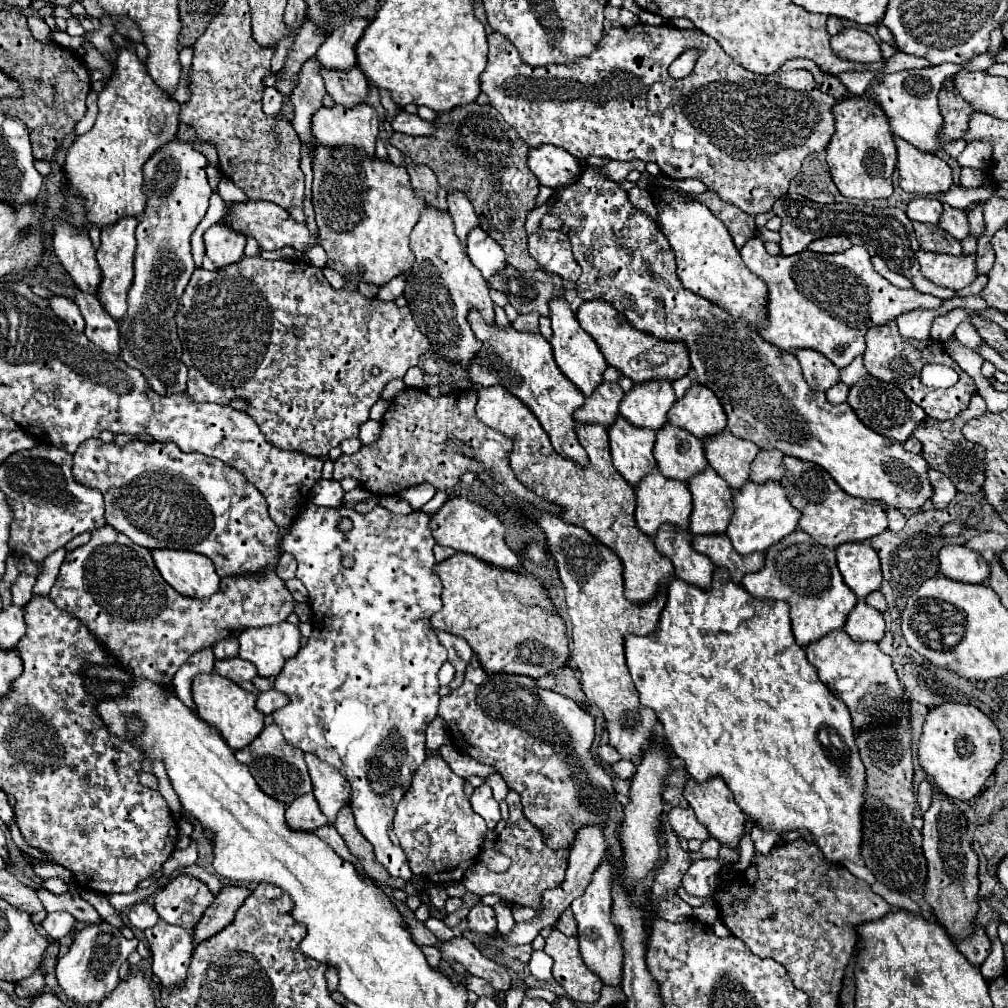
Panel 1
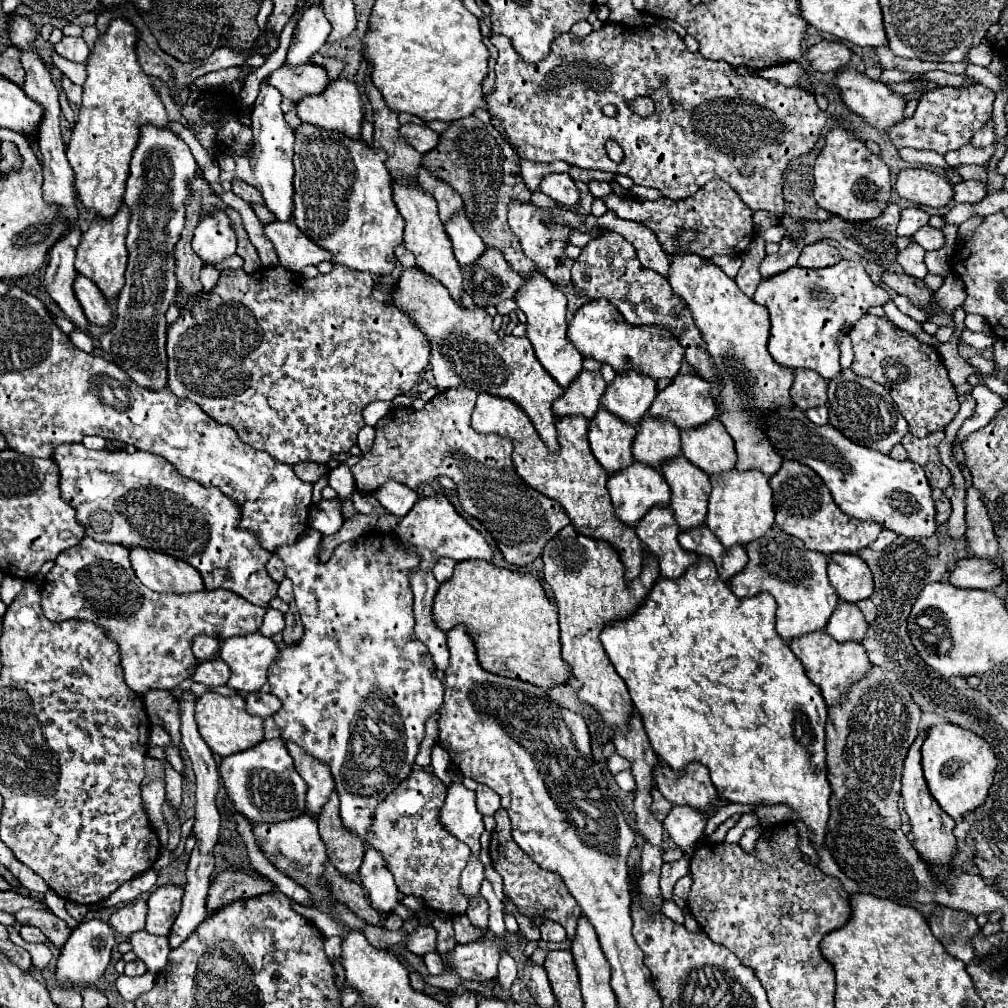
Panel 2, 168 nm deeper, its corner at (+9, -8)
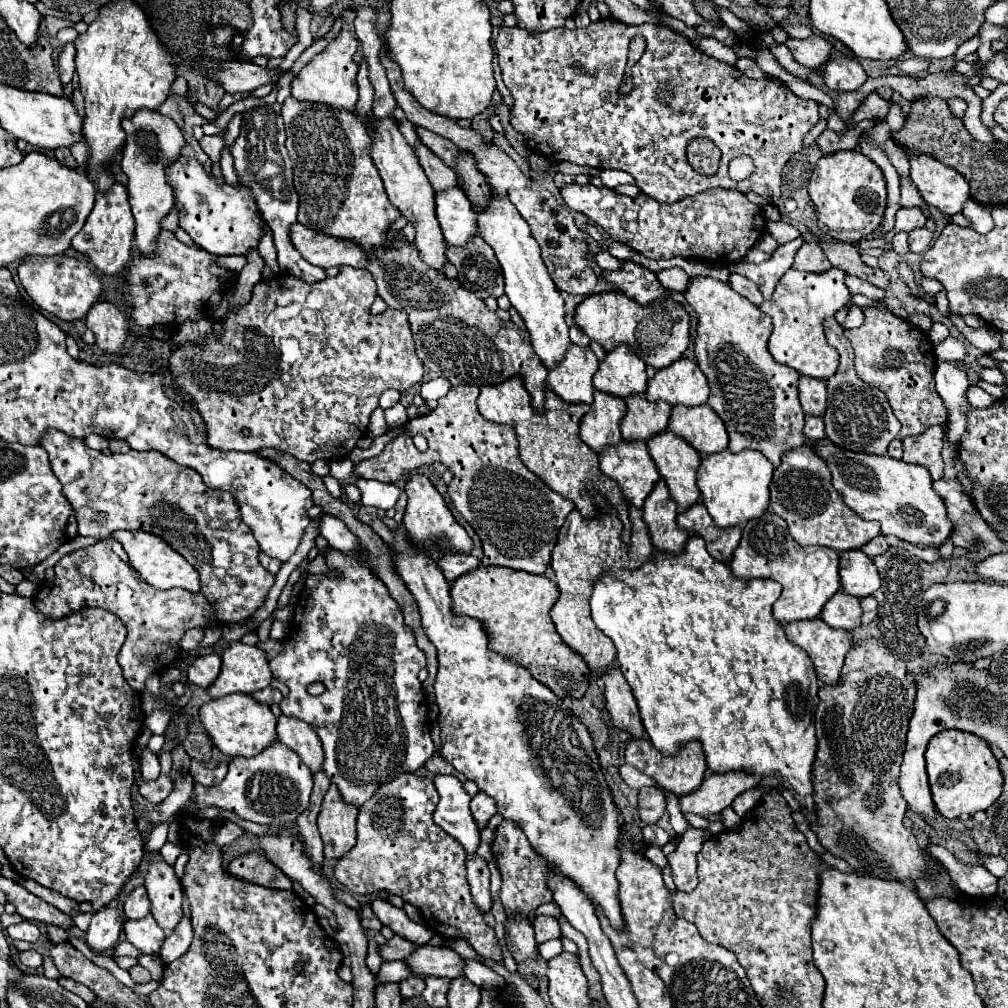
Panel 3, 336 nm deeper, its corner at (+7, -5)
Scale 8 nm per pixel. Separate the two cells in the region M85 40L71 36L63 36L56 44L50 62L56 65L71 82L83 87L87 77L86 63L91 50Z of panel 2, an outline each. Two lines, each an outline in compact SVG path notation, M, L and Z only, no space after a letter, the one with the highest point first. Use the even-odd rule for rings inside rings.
M63 36L56 44L53 44L53 50L67 60L87 63L91 50L84 41L82 37Z
M52 51L51 54L50 62L63 72L64 77L68 77L71 82L83 87L87 77L86 63L67 60L55 51Z

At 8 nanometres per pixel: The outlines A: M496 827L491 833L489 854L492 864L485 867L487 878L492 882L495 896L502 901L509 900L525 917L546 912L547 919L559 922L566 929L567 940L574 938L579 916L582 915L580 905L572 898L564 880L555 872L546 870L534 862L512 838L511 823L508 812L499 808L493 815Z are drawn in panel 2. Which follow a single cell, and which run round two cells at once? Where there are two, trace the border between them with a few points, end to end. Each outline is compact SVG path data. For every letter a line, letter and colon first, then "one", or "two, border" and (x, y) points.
A: two, border (491, 864), (493, 869), (502, 878), (503, 894), (507, 899)

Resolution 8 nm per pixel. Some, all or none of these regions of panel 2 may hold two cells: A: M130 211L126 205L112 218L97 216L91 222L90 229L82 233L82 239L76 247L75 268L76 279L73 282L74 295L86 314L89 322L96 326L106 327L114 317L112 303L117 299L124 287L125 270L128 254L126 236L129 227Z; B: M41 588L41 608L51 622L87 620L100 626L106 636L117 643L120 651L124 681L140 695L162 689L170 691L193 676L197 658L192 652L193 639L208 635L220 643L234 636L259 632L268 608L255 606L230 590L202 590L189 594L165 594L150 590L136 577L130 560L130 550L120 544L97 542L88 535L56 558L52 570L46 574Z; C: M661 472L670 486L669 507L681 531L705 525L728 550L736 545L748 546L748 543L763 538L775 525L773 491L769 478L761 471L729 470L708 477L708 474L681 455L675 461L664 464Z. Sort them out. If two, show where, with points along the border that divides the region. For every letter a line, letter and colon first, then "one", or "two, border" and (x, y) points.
A: two, border (77, 273), (82, 273), (86, 276), (111, 304)
B: one
C: two, border (710, 477), (711, 492), (708, 495), (707, 513), (704, 519), (705, 524)

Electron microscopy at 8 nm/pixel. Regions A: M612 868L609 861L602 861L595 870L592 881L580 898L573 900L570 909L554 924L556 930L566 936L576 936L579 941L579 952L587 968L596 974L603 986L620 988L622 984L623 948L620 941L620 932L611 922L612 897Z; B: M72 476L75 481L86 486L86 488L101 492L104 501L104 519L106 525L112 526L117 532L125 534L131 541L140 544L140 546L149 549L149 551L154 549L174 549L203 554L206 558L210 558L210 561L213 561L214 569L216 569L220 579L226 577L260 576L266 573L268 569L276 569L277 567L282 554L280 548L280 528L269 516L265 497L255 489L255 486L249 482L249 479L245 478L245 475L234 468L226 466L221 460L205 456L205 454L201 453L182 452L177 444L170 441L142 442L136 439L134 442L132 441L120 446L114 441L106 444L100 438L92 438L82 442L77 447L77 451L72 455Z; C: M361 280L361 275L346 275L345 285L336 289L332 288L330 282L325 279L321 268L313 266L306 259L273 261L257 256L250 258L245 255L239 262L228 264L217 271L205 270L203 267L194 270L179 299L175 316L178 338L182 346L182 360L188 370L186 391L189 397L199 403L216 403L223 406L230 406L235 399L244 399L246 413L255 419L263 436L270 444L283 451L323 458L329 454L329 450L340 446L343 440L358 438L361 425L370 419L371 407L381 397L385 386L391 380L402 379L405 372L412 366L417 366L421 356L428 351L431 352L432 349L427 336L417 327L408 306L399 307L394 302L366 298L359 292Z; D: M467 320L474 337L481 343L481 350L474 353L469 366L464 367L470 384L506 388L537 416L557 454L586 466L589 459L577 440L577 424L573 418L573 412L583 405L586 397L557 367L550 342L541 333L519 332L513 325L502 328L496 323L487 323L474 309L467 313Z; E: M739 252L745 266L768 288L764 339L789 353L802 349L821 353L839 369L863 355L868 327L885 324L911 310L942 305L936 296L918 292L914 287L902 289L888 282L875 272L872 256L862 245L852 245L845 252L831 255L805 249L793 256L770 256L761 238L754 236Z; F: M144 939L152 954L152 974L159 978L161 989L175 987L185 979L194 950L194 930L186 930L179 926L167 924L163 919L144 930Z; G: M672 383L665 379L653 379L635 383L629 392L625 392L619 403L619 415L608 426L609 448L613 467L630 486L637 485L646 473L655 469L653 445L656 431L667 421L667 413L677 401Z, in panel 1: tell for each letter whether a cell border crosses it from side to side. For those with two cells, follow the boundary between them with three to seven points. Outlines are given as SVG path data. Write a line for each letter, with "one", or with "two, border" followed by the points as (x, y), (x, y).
A: two, border (570, 909), (577, 924), (576, 935)
B: one
C: one
D: one
E: one
F: one
G: two, border (619, 416), (633, 425), (649, 427), (655, 431)

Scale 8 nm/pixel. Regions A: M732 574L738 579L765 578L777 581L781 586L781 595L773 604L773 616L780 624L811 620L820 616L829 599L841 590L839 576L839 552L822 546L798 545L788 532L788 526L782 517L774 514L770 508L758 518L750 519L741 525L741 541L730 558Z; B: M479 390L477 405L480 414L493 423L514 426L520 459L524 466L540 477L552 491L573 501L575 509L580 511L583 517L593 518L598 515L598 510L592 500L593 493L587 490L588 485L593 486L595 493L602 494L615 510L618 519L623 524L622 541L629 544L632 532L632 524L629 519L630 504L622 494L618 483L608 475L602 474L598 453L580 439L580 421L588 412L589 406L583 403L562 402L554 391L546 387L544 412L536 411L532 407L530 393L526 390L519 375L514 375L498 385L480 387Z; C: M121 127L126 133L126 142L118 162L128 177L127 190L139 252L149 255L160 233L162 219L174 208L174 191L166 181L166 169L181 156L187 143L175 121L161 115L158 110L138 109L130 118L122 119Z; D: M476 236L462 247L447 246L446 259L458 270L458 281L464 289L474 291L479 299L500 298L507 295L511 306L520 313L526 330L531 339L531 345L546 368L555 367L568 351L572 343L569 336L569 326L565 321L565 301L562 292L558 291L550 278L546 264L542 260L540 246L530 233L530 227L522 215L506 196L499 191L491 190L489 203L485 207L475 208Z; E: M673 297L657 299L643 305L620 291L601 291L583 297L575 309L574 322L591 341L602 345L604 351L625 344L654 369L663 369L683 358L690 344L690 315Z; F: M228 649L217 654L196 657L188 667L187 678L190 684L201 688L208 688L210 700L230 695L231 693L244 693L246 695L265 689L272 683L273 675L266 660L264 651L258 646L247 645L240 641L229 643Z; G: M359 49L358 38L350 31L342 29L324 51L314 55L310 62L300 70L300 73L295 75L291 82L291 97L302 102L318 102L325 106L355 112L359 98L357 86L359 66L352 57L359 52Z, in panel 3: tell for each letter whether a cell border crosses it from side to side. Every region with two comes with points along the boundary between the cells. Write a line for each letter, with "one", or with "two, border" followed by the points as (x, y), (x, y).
A: one
B: one
C: one
D: two, border (476, 235), (493, 250), (501, 269), (505, 293)
E: one
F: two, border (220, 652), (221, 663), (219, 673), (208, 688)
G: one

